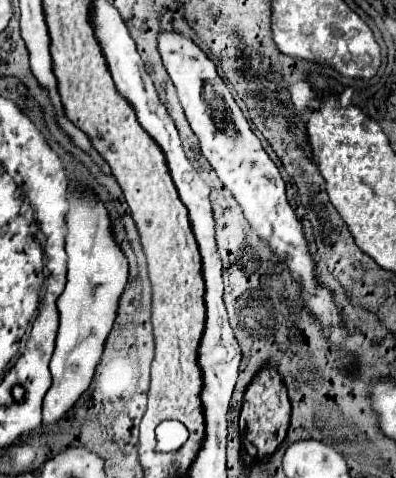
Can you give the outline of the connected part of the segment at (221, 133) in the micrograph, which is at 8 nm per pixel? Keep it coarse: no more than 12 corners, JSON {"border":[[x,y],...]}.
{"border":[[161,31],[201,153],[251,227],[303,281],[329,343],[347,327],[315,279],[301,221],[215,63]]}

